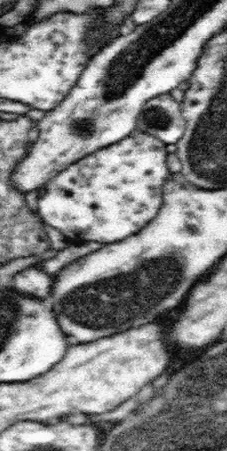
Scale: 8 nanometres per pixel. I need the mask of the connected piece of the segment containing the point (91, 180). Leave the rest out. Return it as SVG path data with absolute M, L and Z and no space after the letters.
M137 128L127 135L125 139L120 140L118 143L110 144L105 148L99 149L97 152L92 152L87 156L81 158L81 160L74 161L67 168L64 168L59 172L55 179L51 180L50 183L45 184L43 188L39 191L38 195L38 215L46 224L61 230L73 244L79 244L79 242L101 242L101 244L111 244L114 242L121 242L121 240L126 239L128 236L134 235L139 232L144 226L147 226L151 220L157 216L159 209L162 207L162 196L163 196L163 184L169 178L169 169L165 160L167 160L167 150L165 149L166 144L159 140L156 136L151 136L150 134L139 131Z

